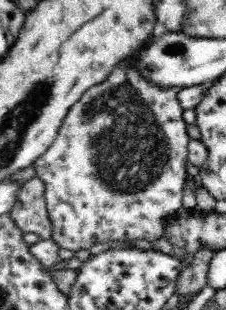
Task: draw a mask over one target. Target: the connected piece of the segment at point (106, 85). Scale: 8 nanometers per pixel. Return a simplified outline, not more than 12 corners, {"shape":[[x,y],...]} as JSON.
{"shape":[[125,59],[34,163],[50,241],[162,237],[179,87]]}

